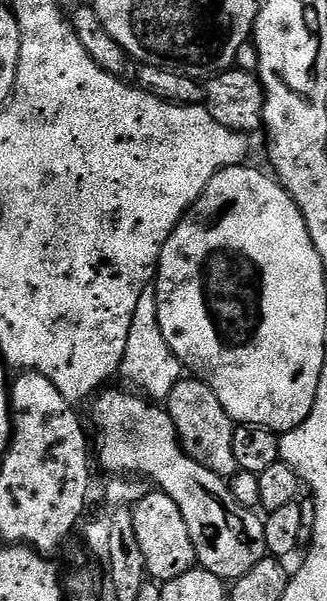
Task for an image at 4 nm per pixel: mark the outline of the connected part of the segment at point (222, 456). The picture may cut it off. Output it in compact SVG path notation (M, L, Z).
M195 376L181 377L180 383L170 392L166 400L166 409L174 420L176 434L180 438L180 447L202 468L210 468L220 478L231 479L238 467L234 460L234 432L236 426L232 417L218 404L218 396L208 385Z

